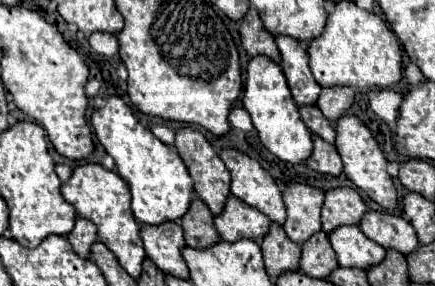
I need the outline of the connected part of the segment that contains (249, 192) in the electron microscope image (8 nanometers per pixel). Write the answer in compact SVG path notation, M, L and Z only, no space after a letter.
M224 148L218 156L232 176L230 192L264 212L270 220L284 224L284 202L280 196L280 186L274 178L256 160L236 148Z

